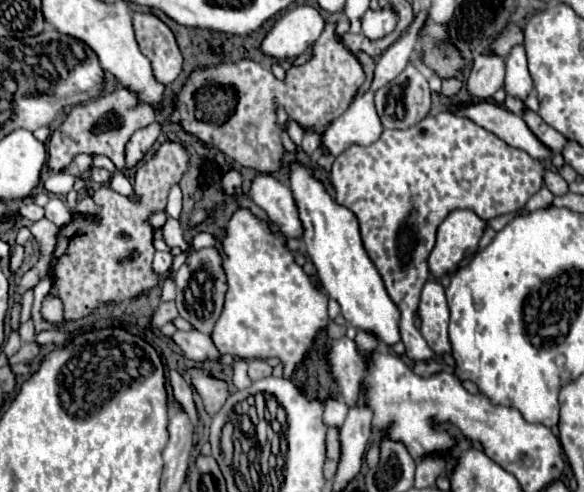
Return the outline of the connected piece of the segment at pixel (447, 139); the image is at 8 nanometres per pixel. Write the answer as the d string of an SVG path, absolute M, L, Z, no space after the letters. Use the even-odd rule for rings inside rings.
M438 113L436 117L426 117L410 129L384 129L376 143L368 147L352 145L336 157L330 171L336 191L334 201L350 209L360 223L364 249L376 265L390 299L398 305L402 313L400 335L408 359L422 361L436 357L436 353L428 347L428 343L416 329L414 317L420 301L420 291L430 277L426 261L434 247L438 225L446 219L448 213L456 209L470 209L484 221L498 215L516 213L542 187L542 175L542 161L532 159L522 149L510 147L494 133L476 125L472 119L458 117L454 113Z

